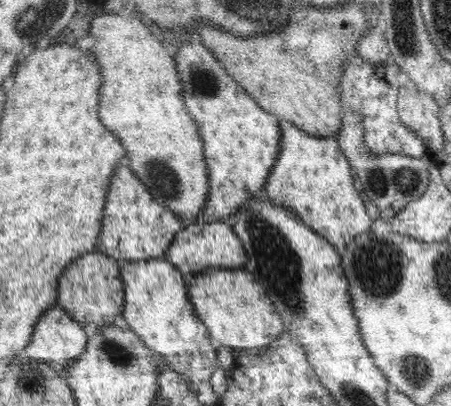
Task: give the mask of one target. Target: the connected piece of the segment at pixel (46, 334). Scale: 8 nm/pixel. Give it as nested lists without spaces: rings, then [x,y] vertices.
[[[52,305],[34,324],[30,343],[24,350],[32,361],[39,360],[43,363],[49,363],[53,371],[60,373],[75,357],[85,352],[87,341],[88,336],[82,324],[72,319],[70,314],[58,305]]]

